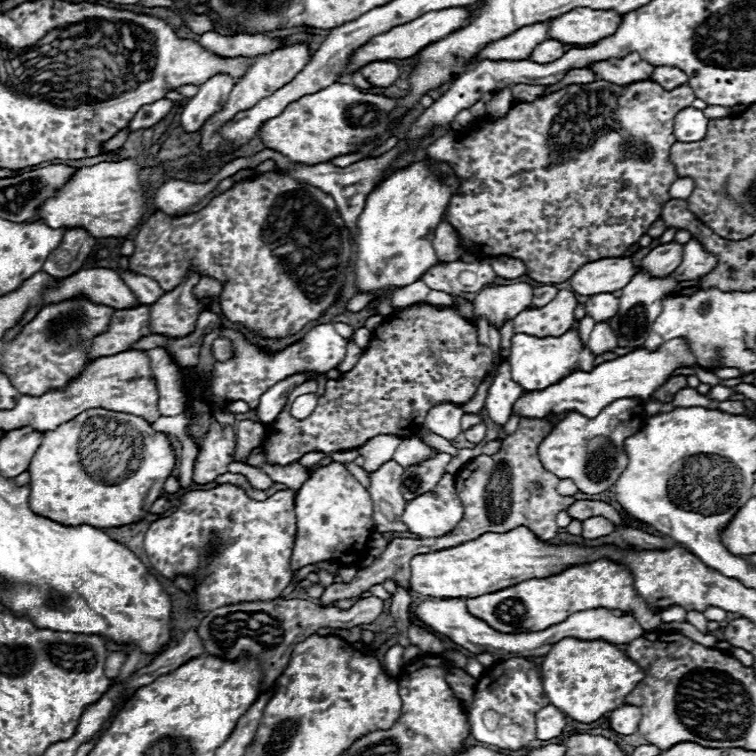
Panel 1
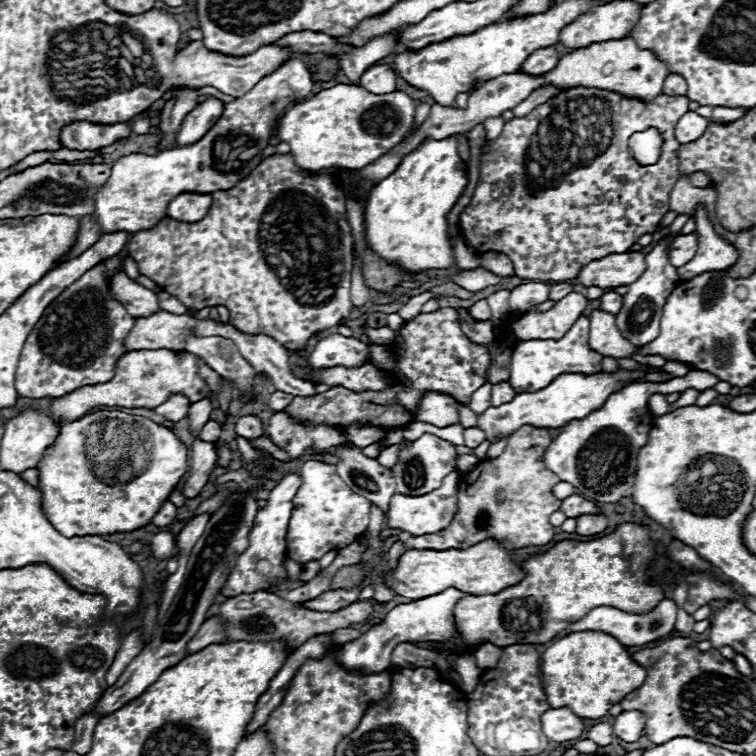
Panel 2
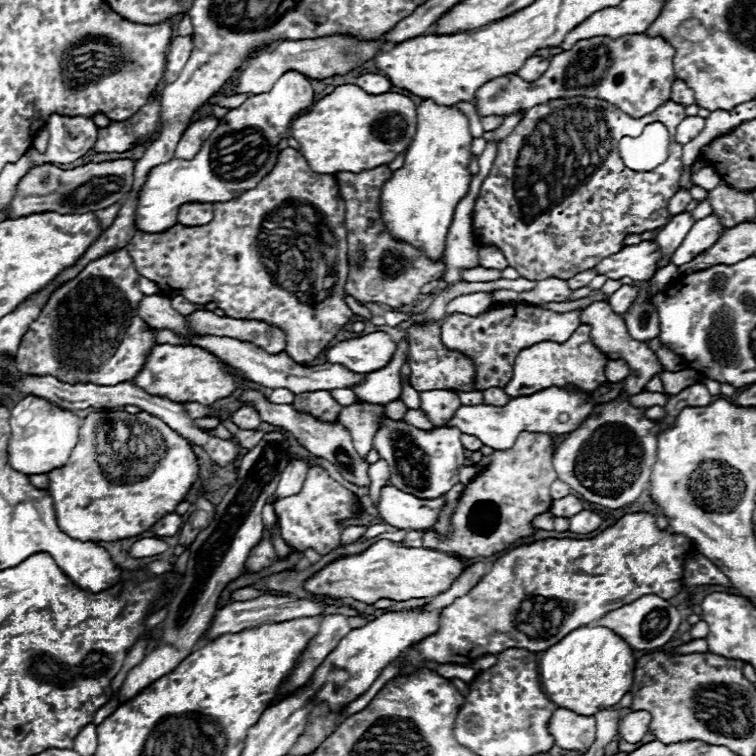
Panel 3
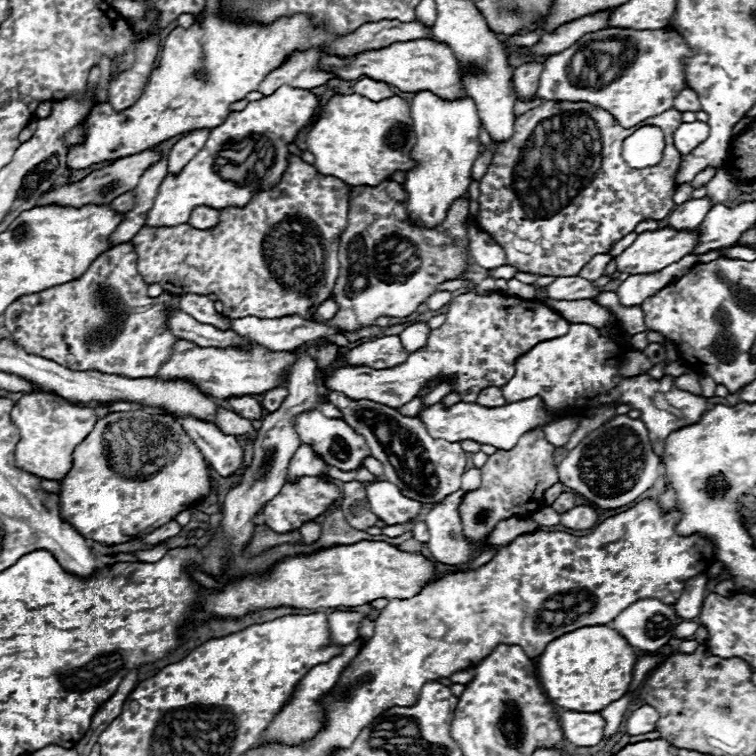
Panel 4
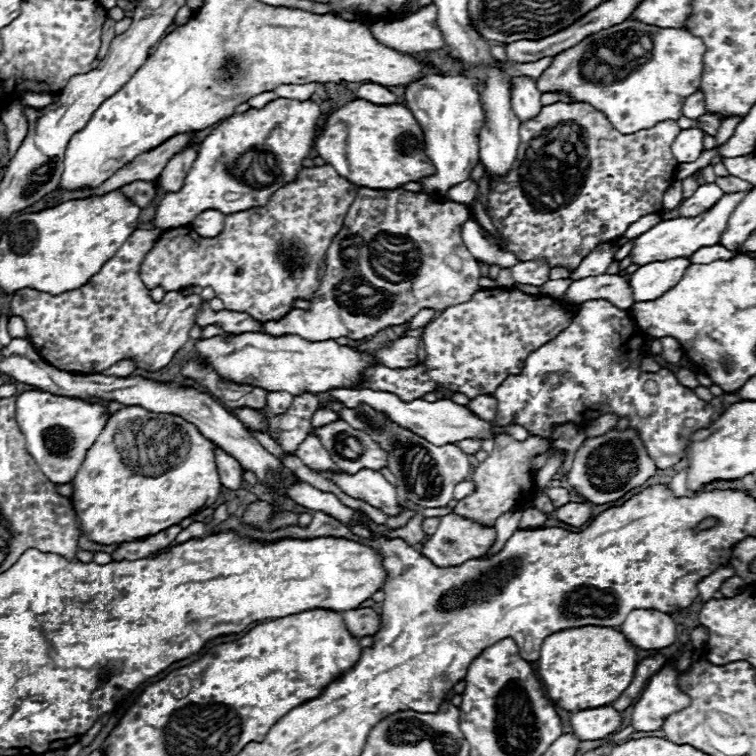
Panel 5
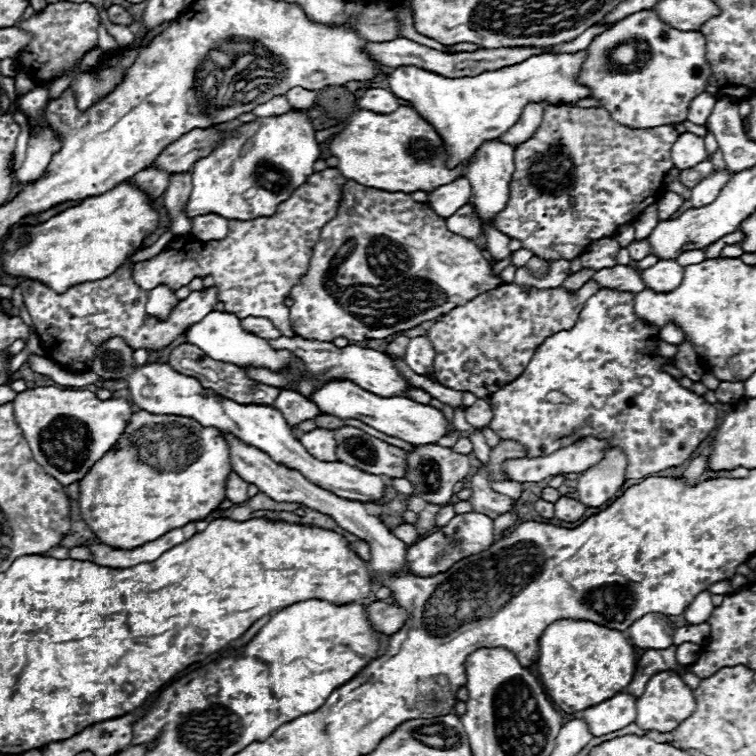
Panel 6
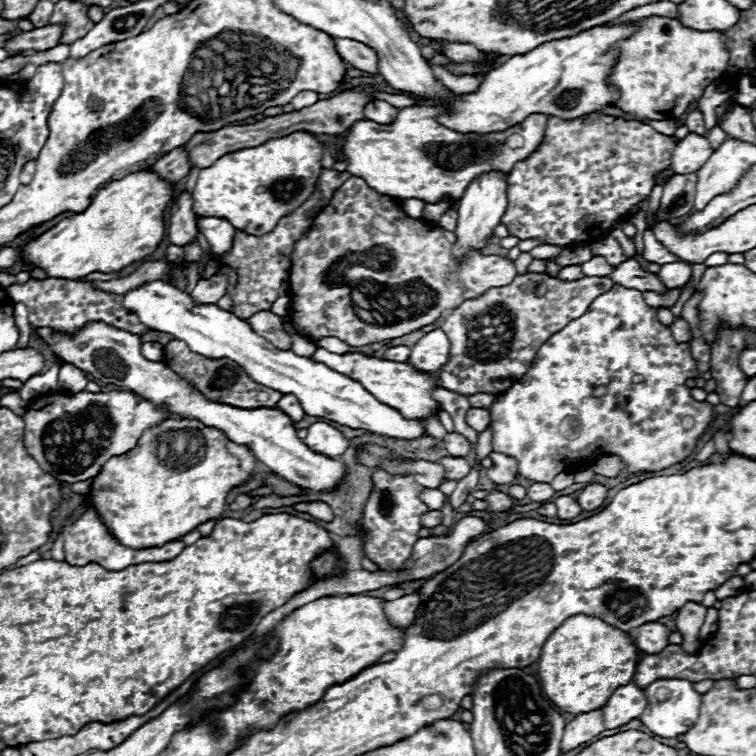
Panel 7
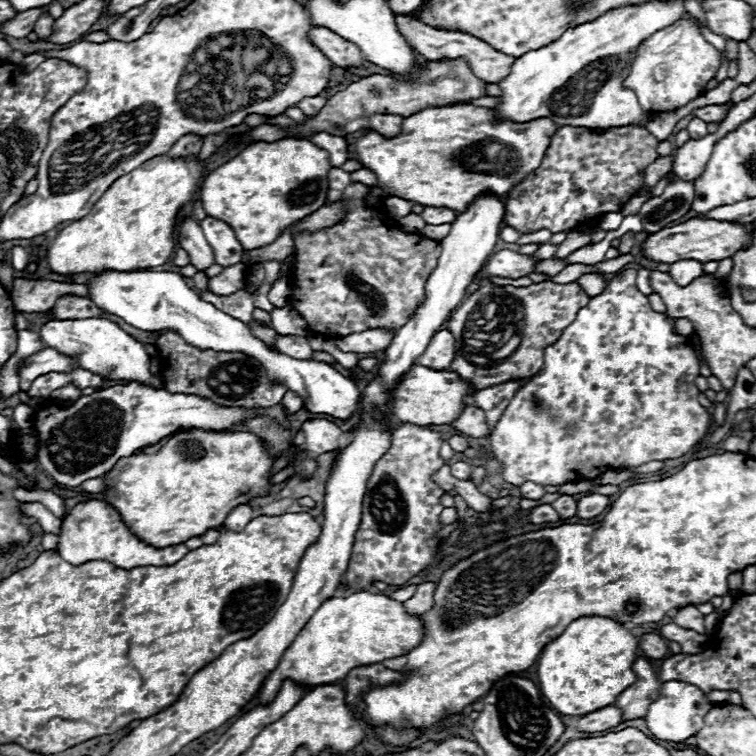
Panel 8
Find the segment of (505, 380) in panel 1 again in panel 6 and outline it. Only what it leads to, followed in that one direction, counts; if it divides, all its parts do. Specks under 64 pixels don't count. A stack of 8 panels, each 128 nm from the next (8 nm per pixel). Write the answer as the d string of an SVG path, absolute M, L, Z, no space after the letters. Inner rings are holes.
M478 398L476 404L466 408L464 412L466 412L466 422L472 424L474 428L486 428L490 424L490 420L492 420L492 408L482 398Z

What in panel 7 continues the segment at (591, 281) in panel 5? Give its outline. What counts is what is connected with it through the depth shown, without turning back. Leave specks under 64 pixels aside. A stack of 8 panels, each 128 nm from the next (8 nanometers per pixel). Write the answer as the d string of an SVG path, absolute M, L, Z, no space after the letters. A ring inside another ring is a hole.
M628 258L626 262L618 264L614 268L614 272L610 274L610 278L614 280L614 284L622 284L626 288L636 288L640 292L646 292L646 290L662 292L662 294L668 292L668 288L660 282L660 278L652 272L642 270L642 266L634 258Z

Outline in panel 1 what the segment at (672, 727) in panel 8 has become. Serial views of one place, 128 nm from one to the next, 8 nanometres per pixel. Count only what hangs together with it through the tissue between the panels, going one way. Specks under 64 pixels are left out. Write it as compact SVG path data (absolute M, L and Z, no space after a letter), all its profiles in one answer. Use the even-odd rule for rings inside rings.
M624 704L622 708L616 708L614 710L614 732L624 734L624 736L634 734L638 730L640 718L642 718L642 712L636 706Z

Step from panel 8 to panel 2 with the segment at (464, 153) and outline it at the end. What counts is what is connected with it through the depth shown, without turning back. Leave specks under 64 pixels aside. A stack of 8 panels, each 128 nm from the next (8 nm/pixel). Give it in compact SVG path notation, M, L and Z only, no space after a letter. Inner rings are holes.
M554 46L542 48L542 50L532 52L532 54L526 58L526 62L522 64L522 72L530 74L530 76L540 76L540 74L544 74L544 72L550 72L550 70L556 66L558 60L560 60L560 56L556 54ZM336 84L334 88L322 90L316 96L306 98L302 104L294 104L284 110L282 118L278 120L276 128L276 138L280 142L290 144L290 152L294 154L294 160L300 168L318 172L324 168L348 168L348 170L358 170L364 168L366 164L372 164L378 160L378 156L384 156L394 148L394 144L400 144L404 136L410 132L412 122L414 122L414 108L416 102L404 94L404 92L388 92L388 94L372 94L364 90L362 86L354 84Z

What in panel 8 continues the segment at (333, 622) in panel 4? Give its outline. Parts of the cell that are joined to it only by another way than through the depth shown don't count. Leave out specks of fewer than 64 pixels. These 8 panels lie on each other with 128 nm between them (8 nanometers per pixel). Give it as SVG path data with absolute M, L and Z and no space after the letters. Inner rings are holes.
M424 582L424 584L418 584L418 590L416 594L404 602L406 610L410 614L424 614L428 612L432 606L434 606L434 588L436 588L436 582Z

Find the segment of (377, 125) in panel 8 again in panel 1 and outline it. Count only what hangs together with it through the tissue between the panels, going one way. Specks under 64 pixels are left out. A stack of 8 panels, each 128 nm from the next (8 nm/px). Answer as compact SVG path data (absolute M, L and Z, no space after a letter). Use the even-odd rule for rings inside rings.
M376 60L362 66L362 76L376 88L388 88L398 80L398 66L392 62Z

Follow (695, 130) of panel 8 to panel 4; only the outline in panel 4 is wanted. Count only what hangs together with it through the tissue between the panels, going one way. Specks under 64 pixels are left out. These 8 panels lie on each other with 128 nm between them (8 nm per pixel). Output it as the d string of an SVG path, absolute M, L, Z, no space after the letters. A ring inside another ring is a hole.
M684 88L676 100L674 100L674 108L678 112L700 112L700 100L698 100L698 94L692 90L692 88Z

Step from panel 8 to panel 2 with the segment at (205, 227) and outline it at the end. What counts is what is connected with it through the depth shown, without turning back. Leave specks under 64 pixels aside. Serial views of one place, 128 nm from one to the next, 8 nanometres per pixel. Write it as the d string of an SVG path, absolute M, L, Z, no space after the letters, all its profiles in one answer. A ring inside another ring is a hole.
M180 194L168 206L168 216L178 222L198 222L202 220L212 204L210 194Z

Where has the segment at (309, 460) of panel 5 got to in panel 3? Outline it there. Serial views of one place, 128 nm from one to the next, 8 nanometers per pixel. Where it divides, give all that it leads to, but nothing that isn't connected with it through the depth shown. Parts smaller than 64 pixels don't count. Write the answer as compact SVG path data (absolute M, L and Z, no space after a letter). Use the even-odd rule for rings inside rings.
M290 460L286 464L284 472L282 472L282 478L278 482L278 488L276 488L274 498L298 494L300 488L302 488L302 484L304 484L306 472L308 472L308 464L306 462L302 462L302 460ZM378 460L376 464L370 466L368 470L368 476L370 476L370 489L369 497L375 507L377 507L380 490L386 482L388 482L388 464L384 460Z

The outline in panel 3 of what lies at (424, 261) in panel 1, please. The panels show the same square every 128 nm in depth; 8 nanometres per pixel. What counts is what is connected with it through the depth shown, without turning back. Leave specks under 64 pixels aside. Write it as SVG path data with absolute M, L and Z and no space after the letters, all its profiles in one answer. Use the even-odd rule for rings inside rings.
M422 100L416 108L416 136L406 152L404 166L392 174L392 178L384 184L380 196L384 220L394 238L426 248L432 260L438 260L442 256L444 240L452 224L456 204L466 196L472 180L472 174L468 170L470 158L472 158L472 134L468 126L468 116L456 106L438 106L432 100ZM476 266L476 268L464 270L464 272L462 272L462 280L466 280L466 282L492 282L492 280L498 280L500 274L502 274L502 270Z

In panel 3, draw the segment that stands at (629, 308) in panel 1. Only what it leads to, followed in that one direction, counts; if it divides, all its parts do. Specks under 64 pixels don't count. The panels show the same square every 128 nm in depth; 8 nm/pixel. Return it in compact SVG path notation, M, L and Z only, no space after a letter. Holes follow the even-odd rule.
M680 212L676 216L672 216L668 220L668 224L660 230L660 234L656 236L660 250L664 254L664 260L660 262L660 268L666 266L670 262L670 256L674 254L674 250L678 248L678 244L686 238L686 232L690 232L690 228L694 226L694 218L690 212ZM648 282L642 284L638 300L624 314L624 320L626 320L630 336L634 336L634 340L642 340L642 342L650 340L650 338L656 338L660 334L658 314L654 310L654 306L650 302L642 302L644 296L646 296L646 288L648 288Z

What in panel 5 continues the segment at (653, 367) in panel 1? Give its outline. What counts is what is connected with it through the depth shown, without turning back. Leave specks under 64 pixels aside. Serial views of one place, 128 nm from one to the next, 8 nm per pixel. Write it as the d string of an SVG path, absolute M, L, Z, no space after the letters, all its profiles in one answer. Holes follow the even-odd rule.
M334 388L330 390L330 396L338 402L342 402L346 408L356 408L358 404L370 404L370 408L378 408L378 412L386 414L386 418L392 424L398 424L400 428L410 428L410 432L418 432L424 440L430 440L432 444L456 444L464 438L482 438L488 436L488 428L494 426L494 422L484 422L478 416L474 416L468 406L458 406L452 400L436 400L436 402L426 402L422 398L404 402L392 392L382 392L382 390L356 390L356 388Z

